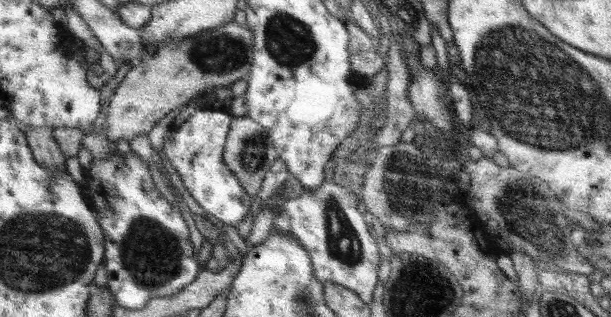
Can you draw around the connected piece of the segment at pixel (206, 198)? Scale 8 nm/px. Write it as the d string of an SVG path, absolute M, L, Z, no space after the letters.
M198 109L181 125L175 126L172 136L166 136L162 152L179 172L190 196L211 216L219 218L227 225L236 227L245 219L251 198L224 163L225 142L233 116L228 110Z

